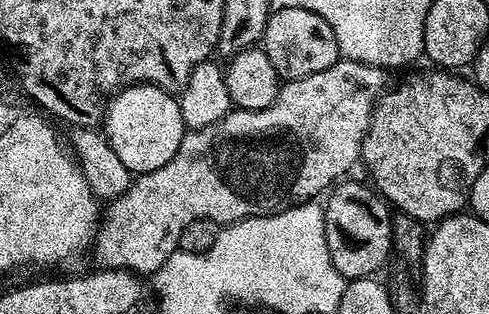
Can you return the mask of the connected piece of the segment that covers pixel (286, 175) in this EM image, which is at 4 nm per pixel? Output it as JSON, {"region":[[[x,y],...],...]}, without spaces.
{"region":[[[341,59],[334,63],[334,67],[326,67],[326,71],[318,71],[318,75],[306,75],[302,79],[284,81],[274,103],[270,103],[270,107],[262,107],[258,111],[233,108],[213,125],[204,126],[201,129],[188,129],[182,143],[178,143],[178,151],[174,151],[174,159],[170,159],[170,163],[158,167],[158,171],[153,173],[139,174],[128,186],[128,190],[103,210],[102,220],[99,222],[90,246],[91,252],[96,252],[97,266],[100,269],[126,269],[129,273],[137,275],[151,275],[158,271],[158,267],[162,267],[162,263],[166,263],[166,259],[170,259],[172,253],[179,250],[182,231],[195,221],[214,221],[221,226],[231,225],[234,221],[244,221],[248,217],[265,217],[271,213],[281,213],[290,205],[315,198],[317,196],[315,193],[323,194],[345,175],[351,174],[348,172],[361,160],[360,152],[364,136],[372,122],[372,109],[389,88],[388,77],[389,74],[385,70],[379,69],[376,65],[367,65],[362,59],[357,61]]]}

